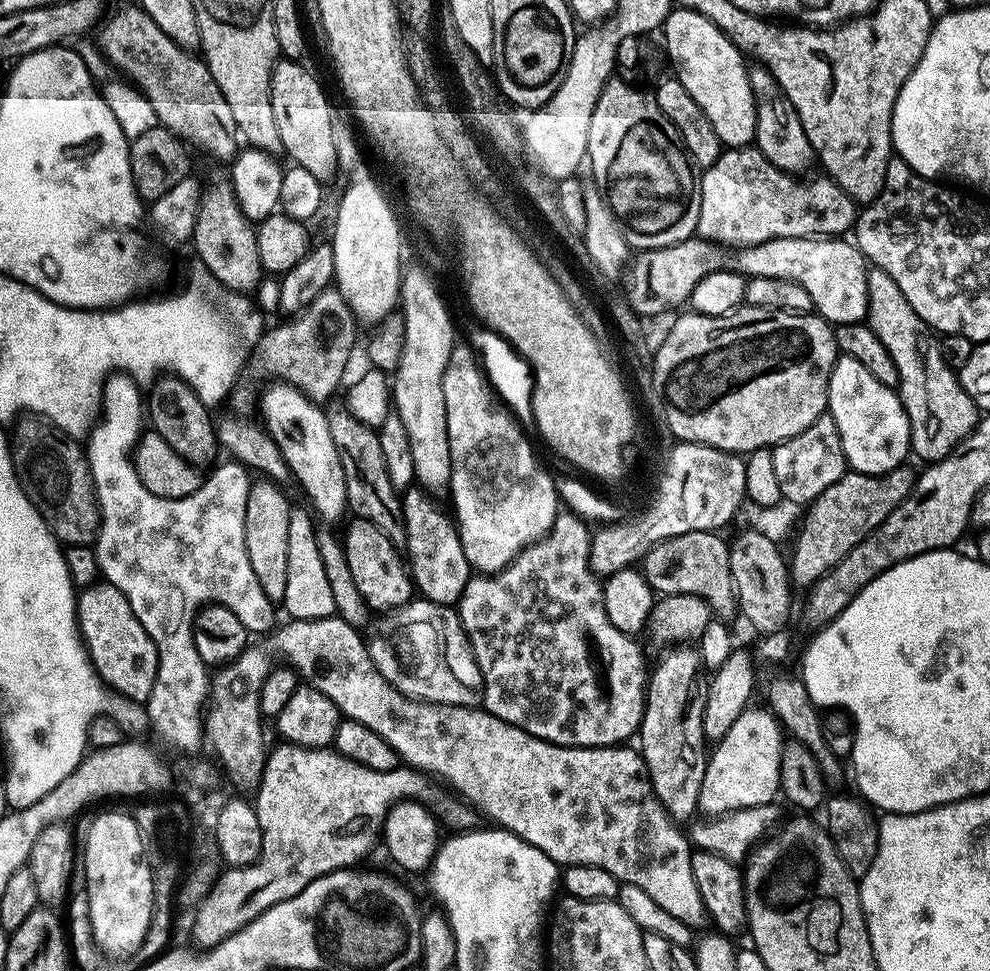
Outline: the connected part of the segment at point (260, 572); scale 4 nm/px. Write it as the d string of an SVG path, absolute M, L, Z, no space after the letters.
M260 478L249 487L248 497L246 498L246 554L250 558L250 567L254 570L254 578L258 578L258 586L262 586L262 590L266 598L271 602L283 601L286 594L286 561L290 558L287 553L290 551L290 514L293 505L288 504L288 500L284 497L284 492L279 483L273 482L268 478Z

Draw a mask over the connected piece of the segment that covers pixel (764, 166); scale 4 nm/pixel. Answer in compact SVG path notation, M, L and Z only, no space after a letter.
M755 146L743 148L728 148L709 168L703 169L699 177L700 213L695 235L705 240L719 242L721 245L736 244L735 246L751 246L761 244L766 240L778 238L800 238L802 236L830 236L840 238L844 232L853 227L858 215L856 201L827 178L816 180L807 188L798 184L791 175L780 172L760 153Z

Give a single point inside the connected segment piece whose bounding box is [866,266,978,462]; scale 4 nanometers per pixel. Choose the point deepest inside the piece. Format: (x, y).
(941, 414)

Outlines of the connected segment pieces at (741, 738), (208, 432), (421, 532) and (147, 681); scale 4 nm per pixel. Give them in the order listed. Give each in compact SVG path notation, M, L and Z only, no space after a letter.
M747 707L729 732L721 737L716 748L708 756L706 774L702 778L699 811L709 812L709 817L719 818L739 808L759 808L762 804L773 803L780 792L780 745L782 743L782 724L767 707Z
M171 374L163 375L152 387L152 416L150 412L150 424L159 436L187 463L195 466L197 469L204 470L209 466L215 465L216 452L218 453L218 441L216 438L216 424L212 420L213 413L194 394L191 386L180 379L179 376Z
M413 486L403 493L404 506L404 540L408 544L406 564L415 588L423 599L431 604L459 605L460 597L464 595L464 587L470 579L470 565L464 547L460 541L457 525L438 512L427 500L419 487Z
M97 582L79 593L78 623L88 653L105 683L126 698L147 701L154 690L160 655L128 599L112 584Z

